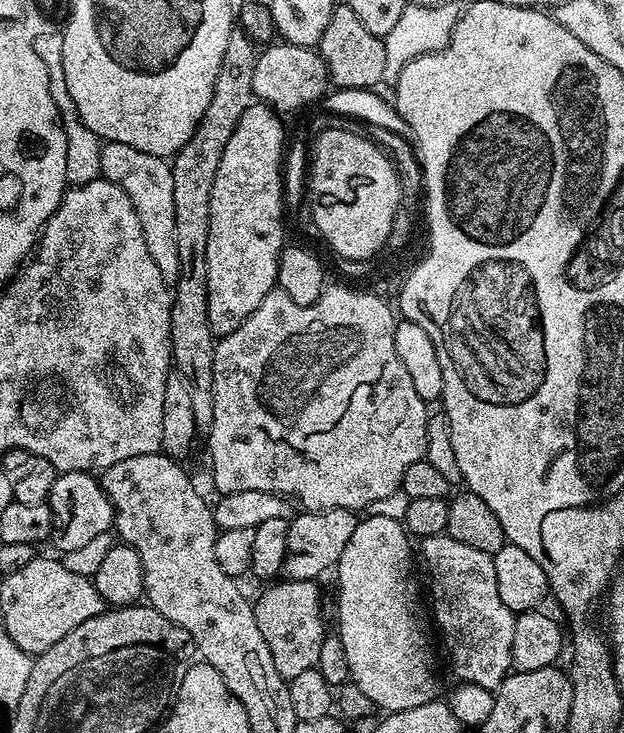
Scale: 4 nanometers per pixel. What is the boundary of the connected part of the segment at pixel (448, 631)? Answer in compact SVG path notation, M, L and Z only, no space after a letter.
M441 534L421 539L418 556L424 559L428 588L432 591L430 616L439 639L440 636L444 639L444 652L452 663L456 680L489 690L499 688L512 668L517 613L510 611L498 594L498 578L494 575L491 555Z

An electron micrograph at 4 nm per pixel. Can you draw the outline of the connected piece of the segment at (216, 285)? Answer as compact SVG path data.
M254 102L238 118L226 150L222 150L222 162L218 162L218 174L214 174L214 186L210 190L210 238L206 242L206 270L208 271L208 321L213 337L219 338L238 330L254 310L277 287L276 275L280 252L286 247L284 240L284 174L286 153L284 124L268 105Z

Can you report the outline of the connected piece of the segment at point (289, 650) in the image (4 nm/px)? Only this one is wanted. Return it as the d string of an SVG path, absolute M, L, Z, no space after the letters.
M284 578L265 587L268 589L260 597L255 597L258 630L262 630L266 646L270 646L270 658L274 658L274 670L278 670L278 674L284 680L298 678L302 670L315 668L318 662L318 653L322 650L322 642L326 635L324 608L320 605L318 585L316 580Z

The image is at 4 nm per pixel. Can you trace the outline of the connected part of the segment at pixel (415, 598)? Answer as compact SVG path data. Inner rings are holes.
M368 516L359 521L357 523L356 529L354 530L354 535L350 537L350 542L346 542L346 550L342 550L342 558L337 562L336 567L334 569L334 575L336 575L336 580L340 583L340 629L338 629L338 635L340 637L340 641L342 642L342 650L346 650L346 662L348 663L348 675L350 680L358 686L359 690L362 690L363 694L366 694L366 697L370 698L371 702L374 702L377 706L377 709L381 713L387 714L389 712L401 712L402 710L414 710L414 706L422 706L426 702L430 702L431 700L437 699L438 692L436 692L436 656L432 653L432 636L434 640L434 632L430 627L429 617L426 615L426 604L420 601L420 588L416 585L416 576L412 573L412 556L414 560L414 544L410 539L410 535L406 527L399 519L396 520L392 516Z

